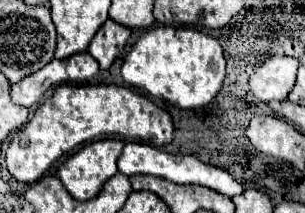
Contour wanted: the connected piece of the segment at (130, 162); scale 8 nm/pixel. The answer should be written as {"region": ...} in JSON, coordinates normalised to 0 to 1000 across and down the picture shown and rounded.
{"region":[[[420,662],[393,746],[387,746],[387,803],[407,812],[407,822],[452,822],[452,812],[472,812],[472,822],[511,822],[511,831],[531,831],[531,840],[551,840],[564,859],[630,859],[630,869],[669,869],[669,878],[689,878],[715,906],[734,906],[748,925],[767,925],[767,915],[787,915],[787,897],[800,897],[800,878],[734,793],[715,793],[702,775],[675,775],[662,765],[649,737],[636,728],[564,728],[564,718],[544,718],[544,709],[525,709],[498,681],[479,681],[479,671],[439,671],[439,662]]]}

